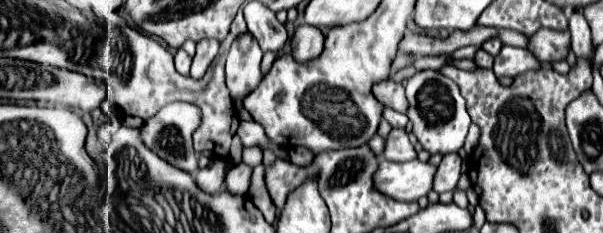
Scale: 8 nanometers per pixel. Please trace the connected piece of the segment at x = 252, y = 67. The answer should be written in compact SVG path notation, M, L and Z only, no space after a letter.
M250 33L240 35L226 59L226 85L234 101L244 99L262 81L262 49Z

